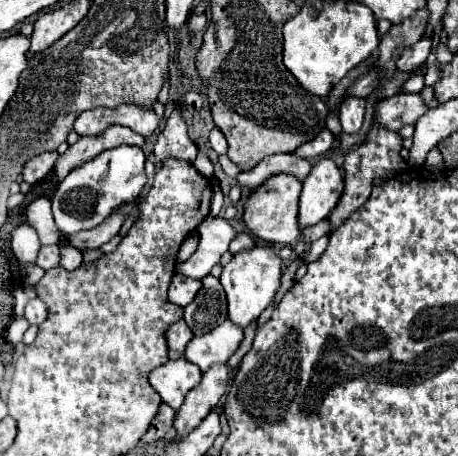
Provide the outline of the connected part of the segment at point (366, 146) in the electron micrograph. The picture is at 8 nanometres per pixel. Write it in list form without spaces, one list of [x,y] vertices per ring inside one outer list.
[[[376,120],[372,122],[366,140],[356,146],[354,150],[350,150],[344,158],[344,194],[336,206],[336,210],[332,210],[332,214],[328,216],[328,224],[330,224],[330,232],[334,232],[336,228],[340,228],[344,224],[344,220],[348,220],[370,196],[372,192],[372,180],[378,176],[382,180],[386,178],[394,178],[396,174],[404,172],[408,168],[406,160],[400,158],[400,150],[402,150],[402,136],[396,130],[390,130],[386,126],[380,126]]]

